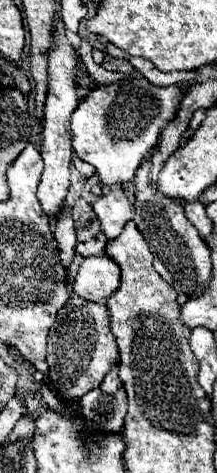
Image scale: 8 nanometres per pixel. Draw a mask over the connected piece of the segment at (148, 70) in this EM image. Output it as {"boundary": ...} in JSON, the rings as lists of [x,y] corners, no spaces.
{"boundary":[[[129,58],[129,62],[133,64],[133,68],[137,68],[151,84],[155,86],[177,86],[181,82],[191,82],[197,78],[197,72],[177,72],[177,74],[163,74],[161,70],[157,70],[149,60],[143,58]]]}

